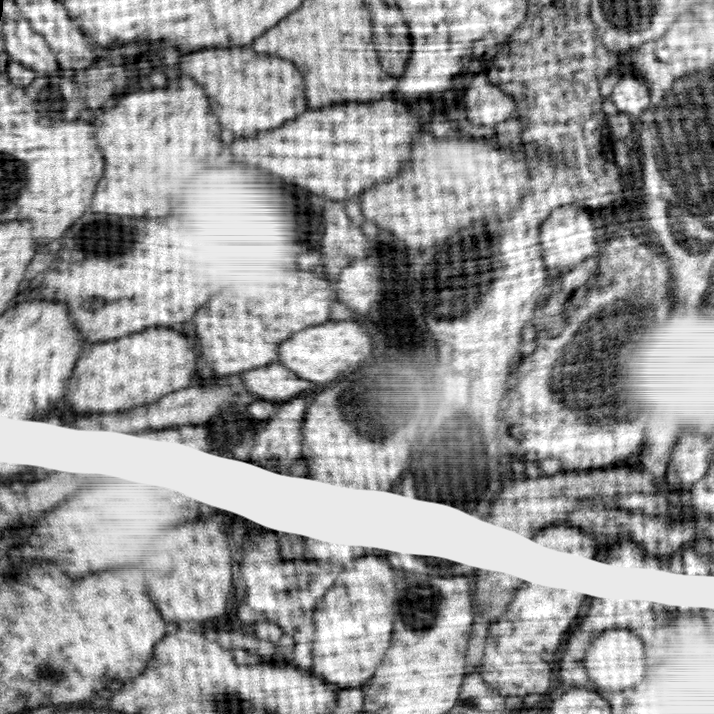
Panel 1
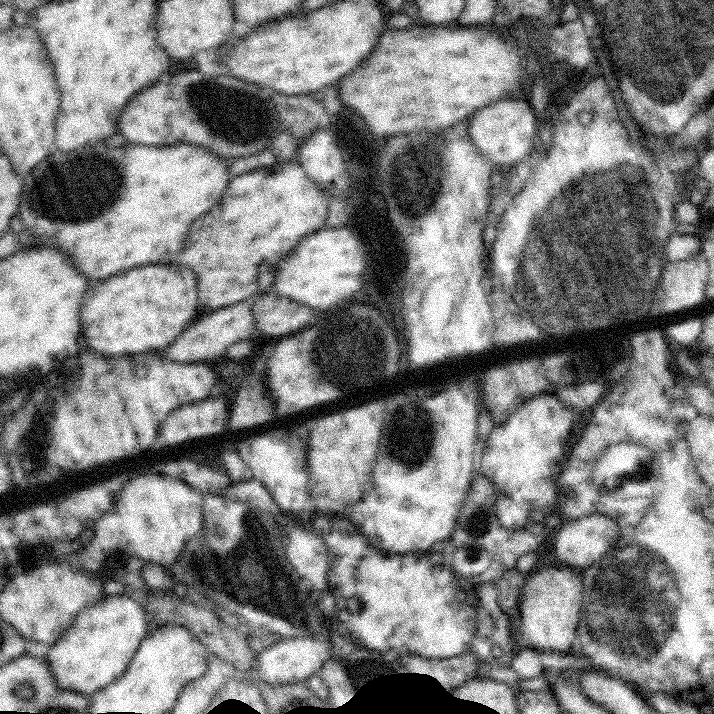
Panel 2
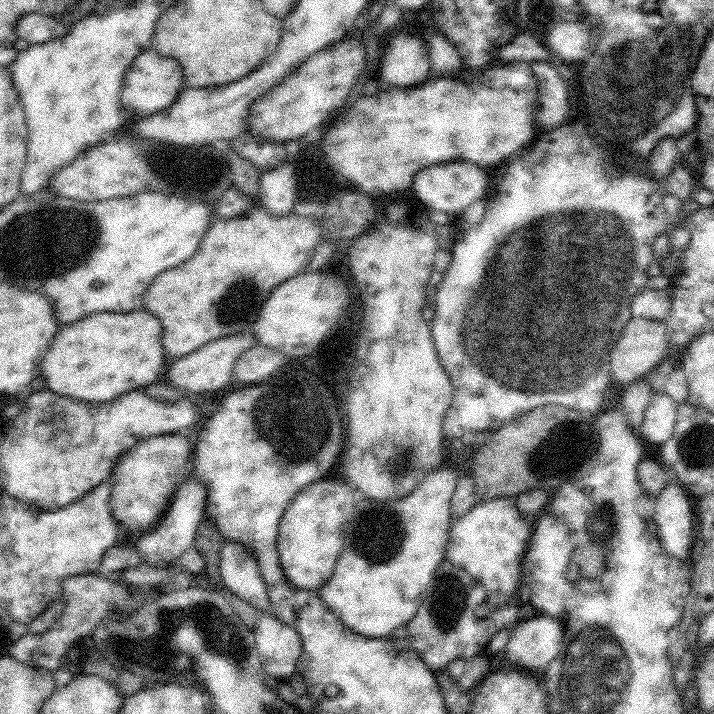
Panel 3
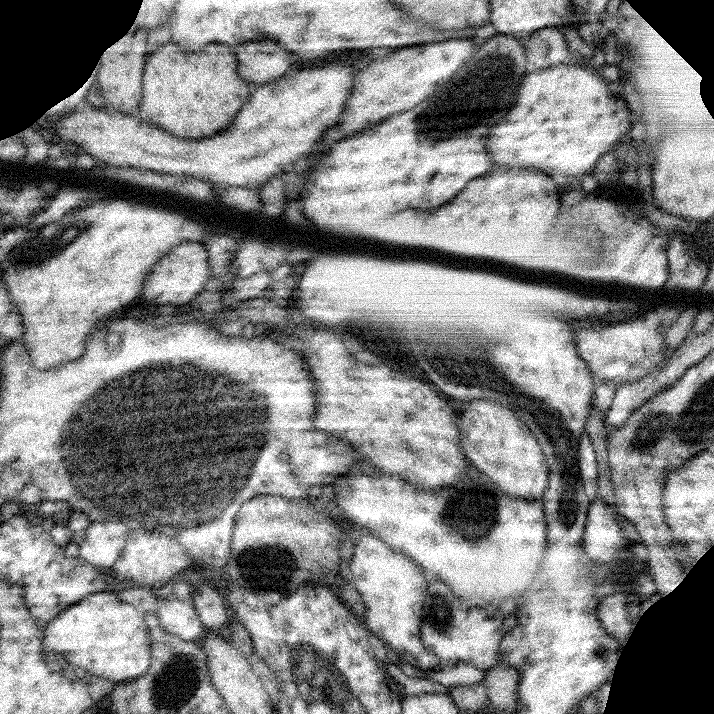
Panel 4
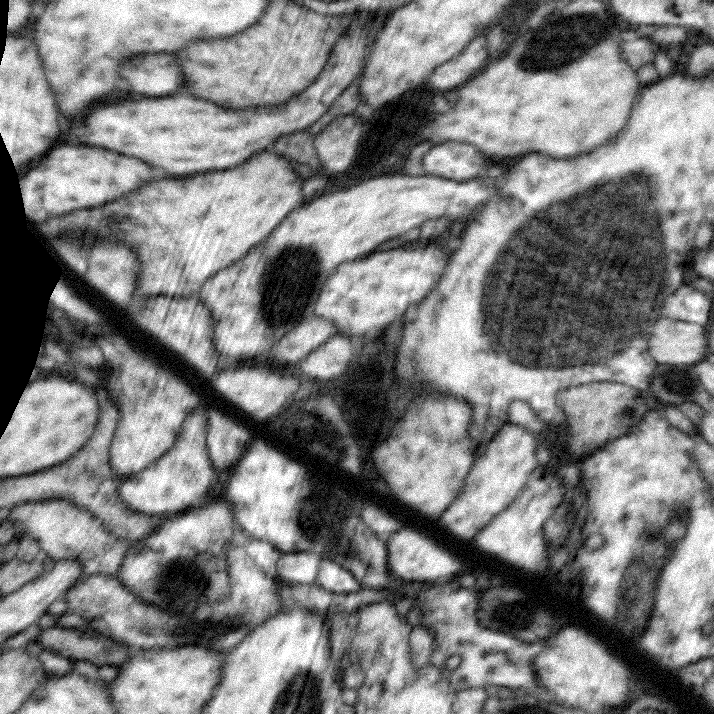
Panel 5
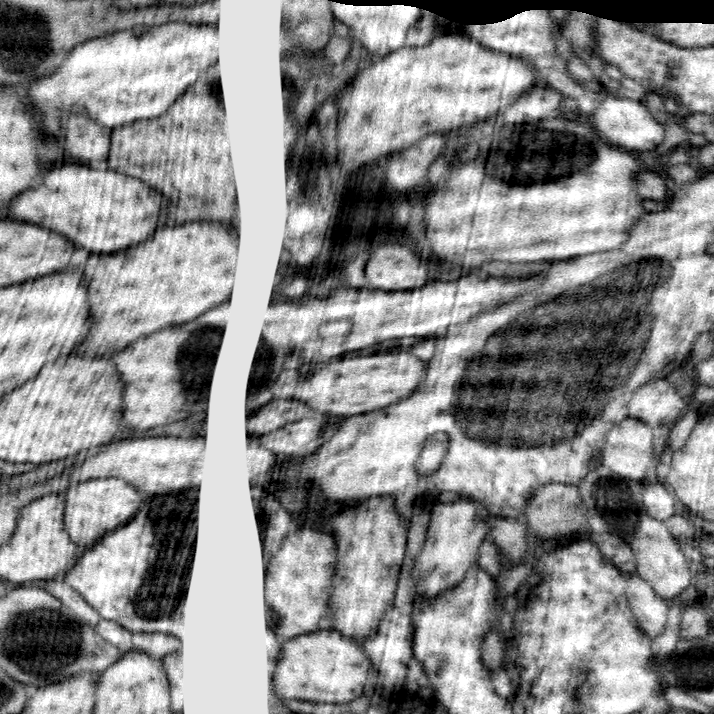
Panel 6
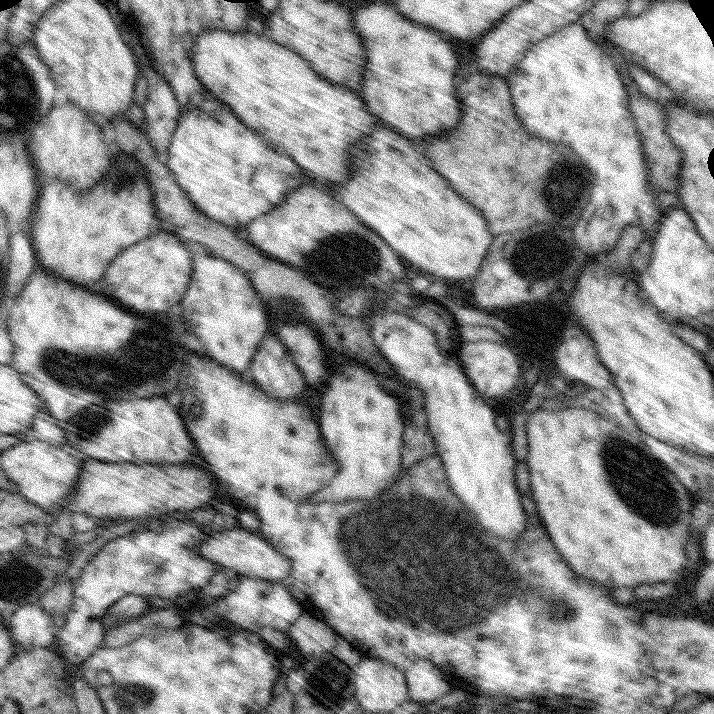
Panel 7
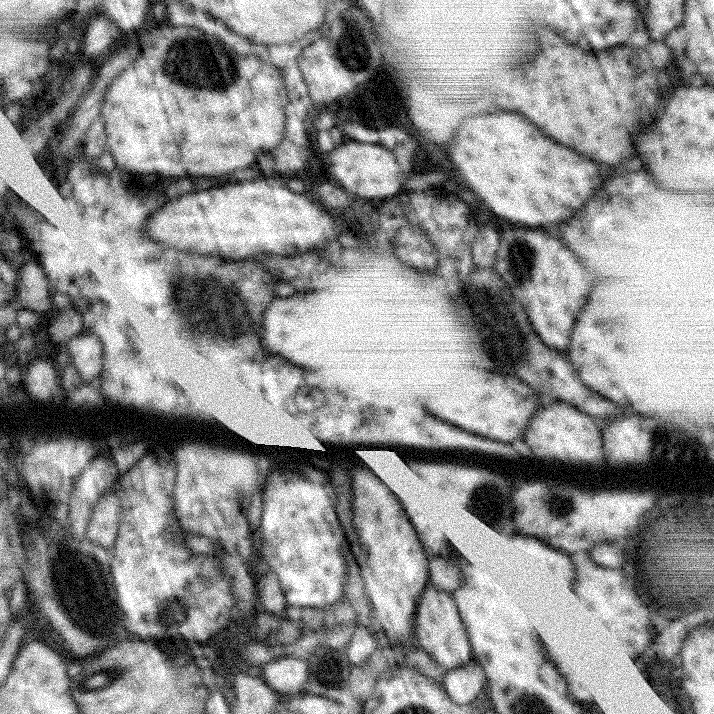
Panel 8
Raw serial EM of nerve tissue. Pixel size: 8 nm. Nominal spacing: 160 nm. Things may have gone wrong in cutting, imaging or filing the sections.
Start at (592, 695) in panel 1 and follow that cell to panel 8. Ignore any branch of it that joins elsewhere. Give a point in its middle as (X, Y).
(286, 675)

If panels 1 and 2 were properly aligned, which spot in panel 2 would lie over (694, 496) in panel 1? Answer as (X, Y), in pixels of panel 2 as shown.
(685, 348)

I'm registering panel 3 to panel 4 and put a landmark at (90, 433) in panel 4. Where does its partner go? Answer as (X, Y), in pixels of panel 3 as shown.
(595, 221)

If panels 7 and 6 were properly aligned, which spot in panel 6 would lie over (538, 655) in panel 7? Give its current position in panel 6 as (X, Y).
(688, 296)

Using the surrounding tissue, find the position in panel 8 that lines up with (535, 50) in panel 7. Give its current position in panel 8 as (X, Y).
(642, 7)

